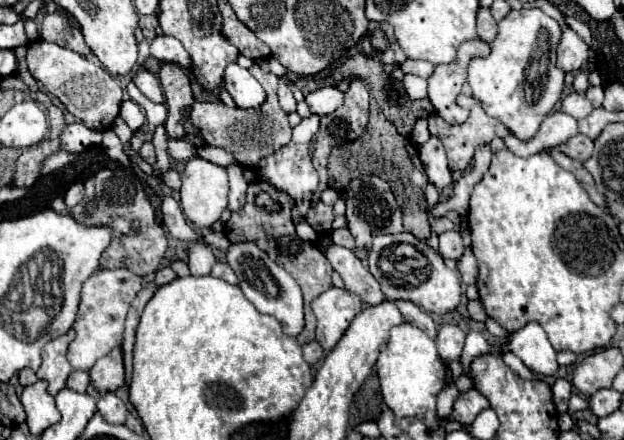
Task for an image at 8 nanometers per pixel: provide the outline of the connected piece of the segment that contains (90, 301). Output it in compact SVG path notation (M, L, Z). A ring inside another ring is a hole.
M107 269L95 271L83 285L81 301L77 309L77 317L73 323L75 339L69 345L67 359L73 369L89 371L97 359L105 357L113 347L121 345L123 339L123 323L131 301L141 291L141 277L131 273L129 269Z

